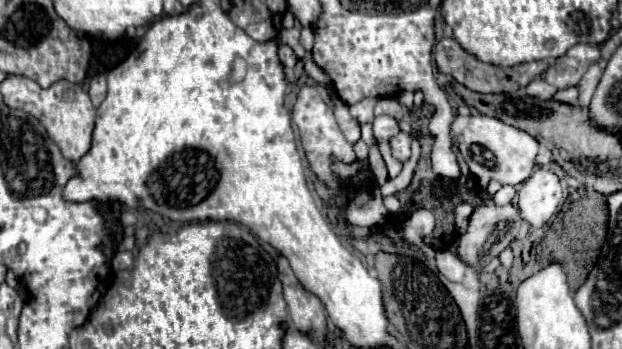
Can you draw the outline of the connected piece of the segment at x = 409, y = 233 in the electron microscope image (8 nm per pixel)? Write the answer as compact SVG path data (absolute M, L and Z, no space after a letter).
M418 208L410 214L410 218L404 222L404 238L410 244L416 244L424 250L426 256L432 256L434 252L426 246L426 238L432 234L434 230L434 214L430 210Z

